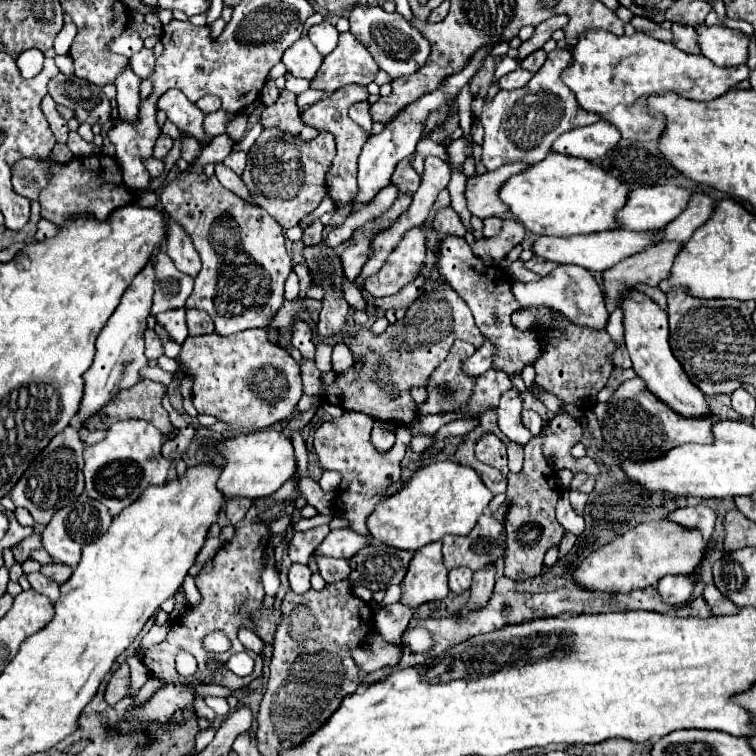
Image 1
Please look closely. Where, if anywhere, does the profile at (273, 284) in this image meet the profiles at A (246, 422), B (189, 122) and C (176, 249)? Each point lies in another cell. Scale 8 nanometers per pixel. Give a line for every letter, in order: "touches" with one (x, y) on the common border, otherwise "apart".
A: touches (241, 330)
B: apart
C: touches (191, 241)

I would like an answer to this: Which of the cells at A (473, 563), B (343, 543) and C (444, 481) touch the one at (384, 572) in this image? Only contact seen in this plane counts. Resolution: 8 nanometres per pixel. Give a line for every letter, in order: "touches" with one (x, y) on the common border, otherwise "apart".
A: apart
B: touches (356, 553)
C: touches (394, 546)

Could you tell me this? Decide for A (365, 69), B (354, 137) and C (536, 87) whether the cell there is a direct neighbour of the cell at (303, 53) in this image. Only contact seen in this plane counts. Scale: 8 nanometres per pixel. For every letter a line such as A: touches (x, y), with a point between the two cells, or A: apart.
A: touches (318, 69)
B: apart
C: apart

